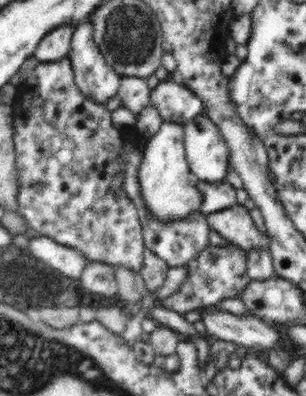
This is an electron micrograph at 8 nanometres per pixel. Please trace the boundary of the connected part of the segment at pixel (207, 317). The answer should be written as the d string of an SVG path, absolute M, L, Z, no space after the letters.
M215 305L197 308L200 308L200 321L208 335L214 335L216 339L232 341L245 349L278 345L278 331L254 315L234 315Z

